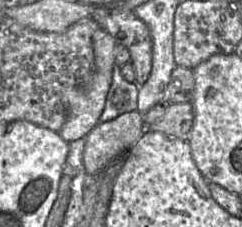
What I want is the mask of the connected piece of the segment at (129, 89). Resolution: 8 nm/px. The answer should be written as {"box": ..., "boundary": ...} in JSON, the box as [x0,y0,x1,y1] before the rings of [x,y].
{"box":[99,63,140,123],"boundary":[[[115,63],[112,82],[99,123],[110,121],[123,113],[137,110],[139,88],[140,86],[136,82],[128,82],[123,78],[121,66]]]}

